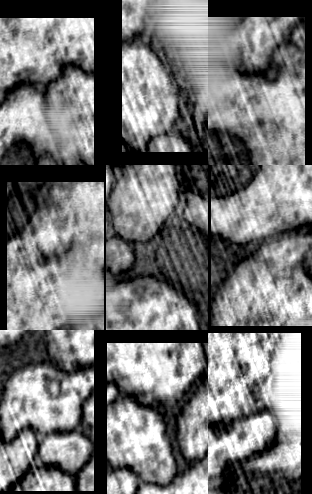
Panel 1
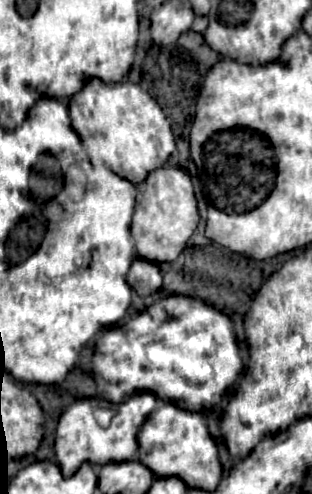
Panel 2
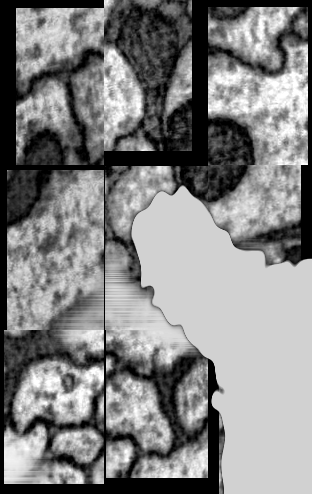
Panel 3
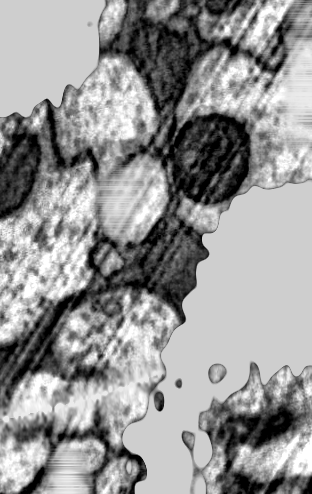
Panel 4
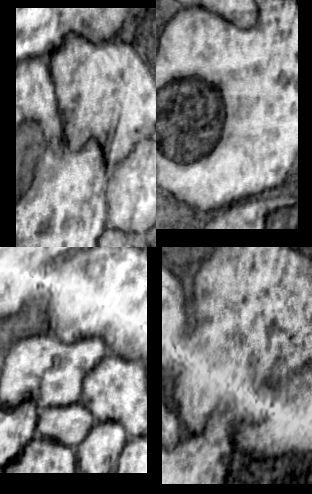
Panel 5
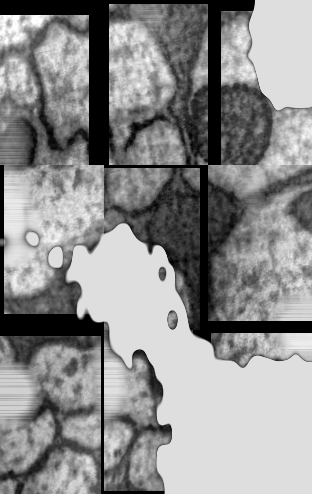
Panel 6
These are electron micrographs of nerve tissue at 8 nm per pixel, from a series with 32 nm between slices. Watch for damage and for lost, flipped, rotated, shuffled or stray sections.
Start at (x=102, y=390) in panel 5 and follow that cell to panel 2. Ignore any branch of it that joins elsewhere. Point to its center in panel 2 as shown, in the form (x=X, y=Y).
(x=172, y=444)

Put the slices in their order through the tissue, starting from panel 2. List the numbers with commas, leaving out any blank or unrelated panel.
2, 1, 3, 5, 4, 6

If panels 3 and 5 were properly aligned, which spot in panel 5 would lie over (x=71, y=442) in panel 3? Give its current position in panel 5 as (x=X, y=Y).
(x=59, y=422)

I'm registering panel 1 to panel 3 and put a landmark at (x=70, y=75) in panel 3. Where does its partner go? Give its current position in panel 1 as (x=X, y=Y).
(x=44, y=86)

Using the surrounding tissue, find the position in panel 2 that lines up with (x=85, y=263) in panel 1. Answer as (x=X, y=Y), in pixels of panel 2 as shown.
(x=106, y=273)

